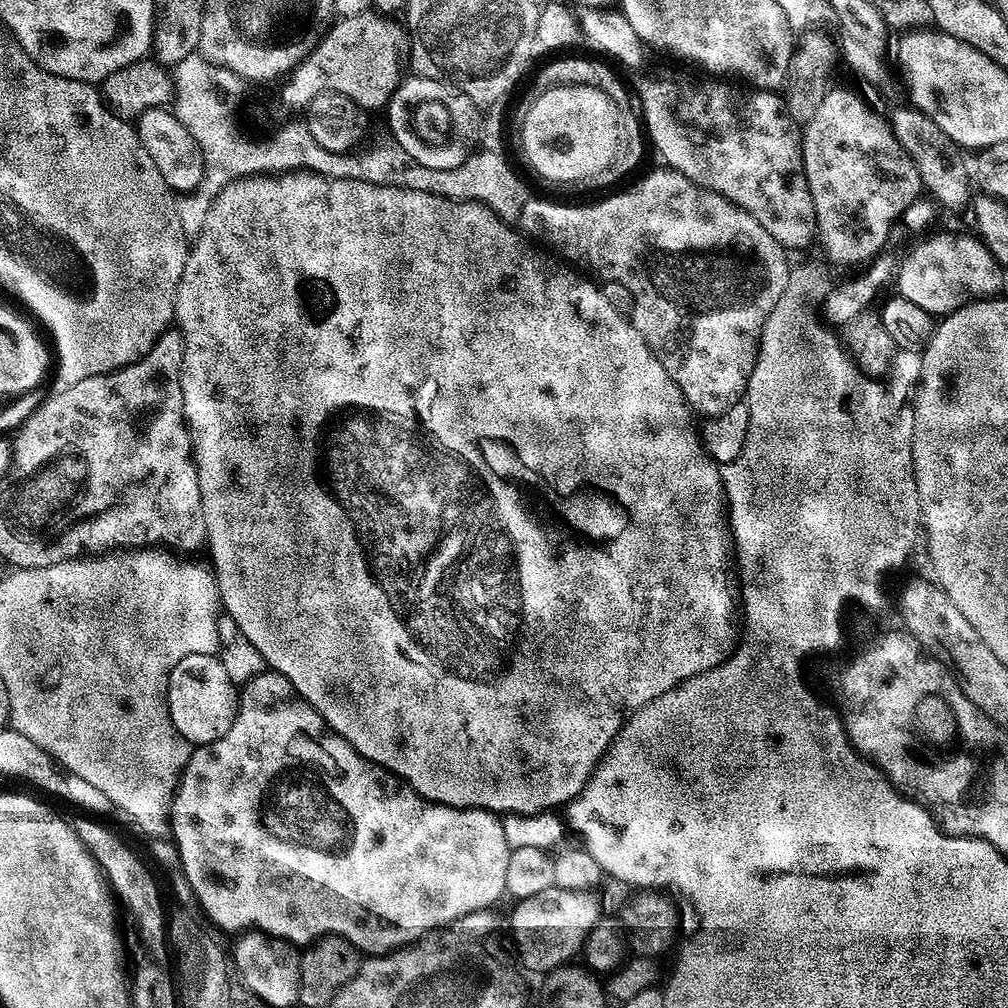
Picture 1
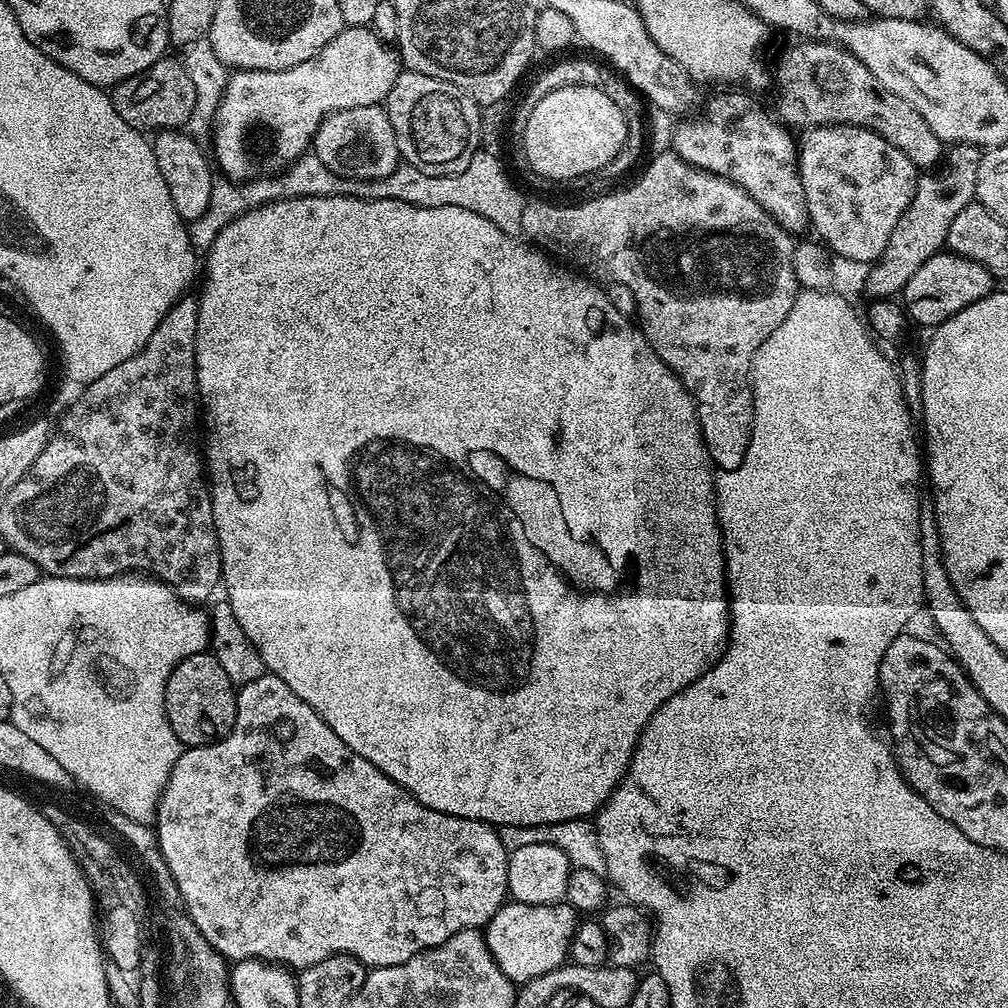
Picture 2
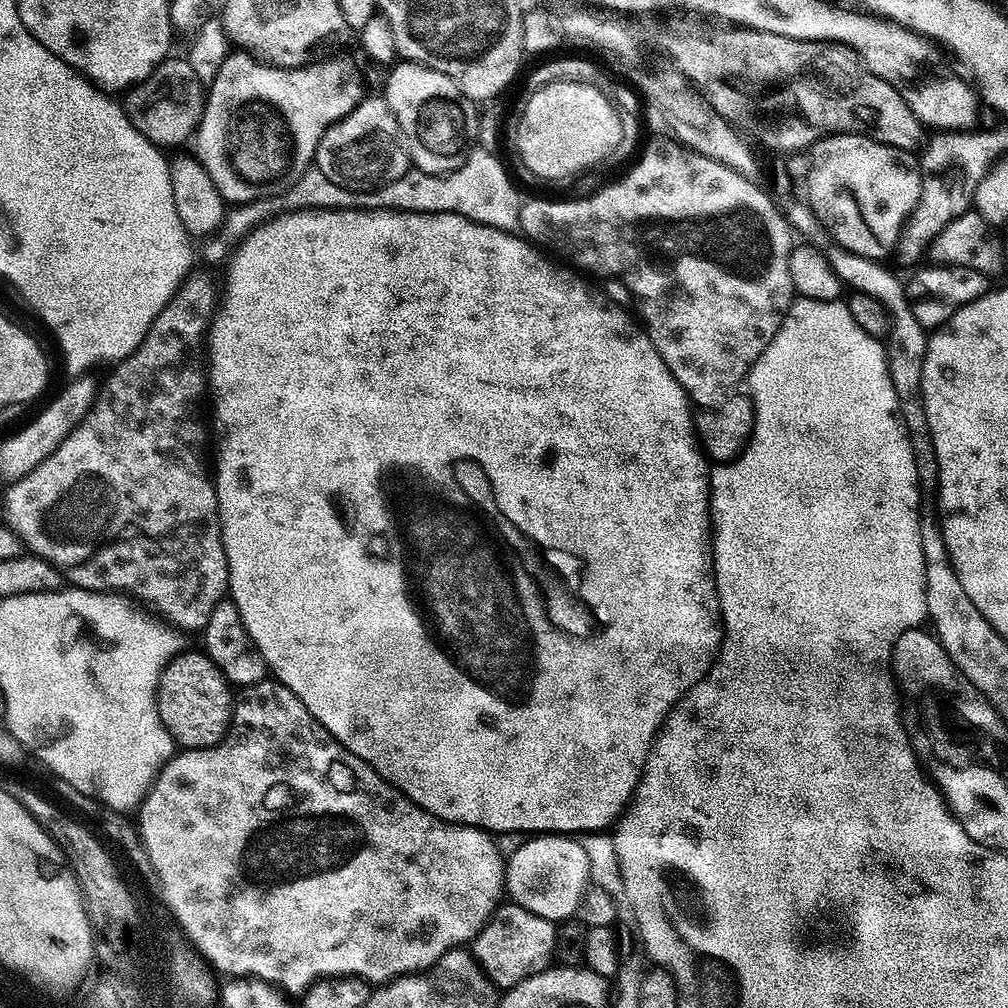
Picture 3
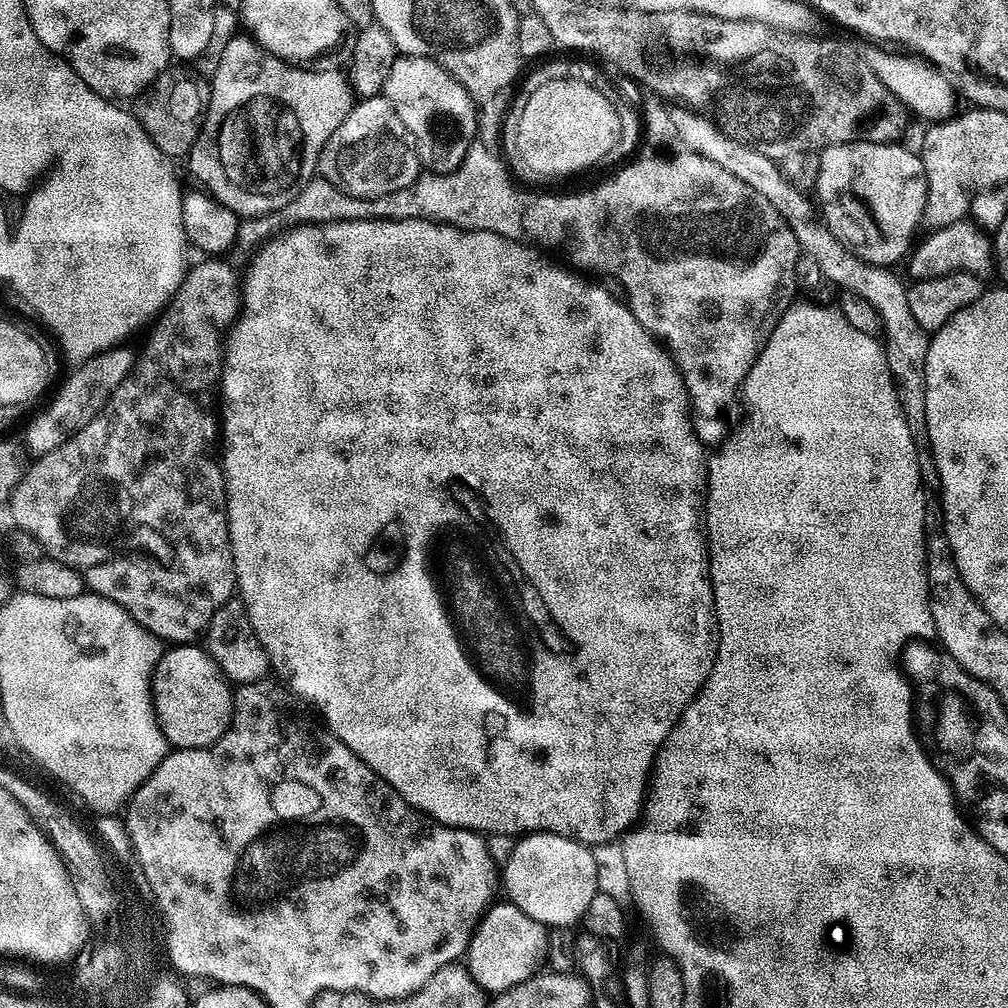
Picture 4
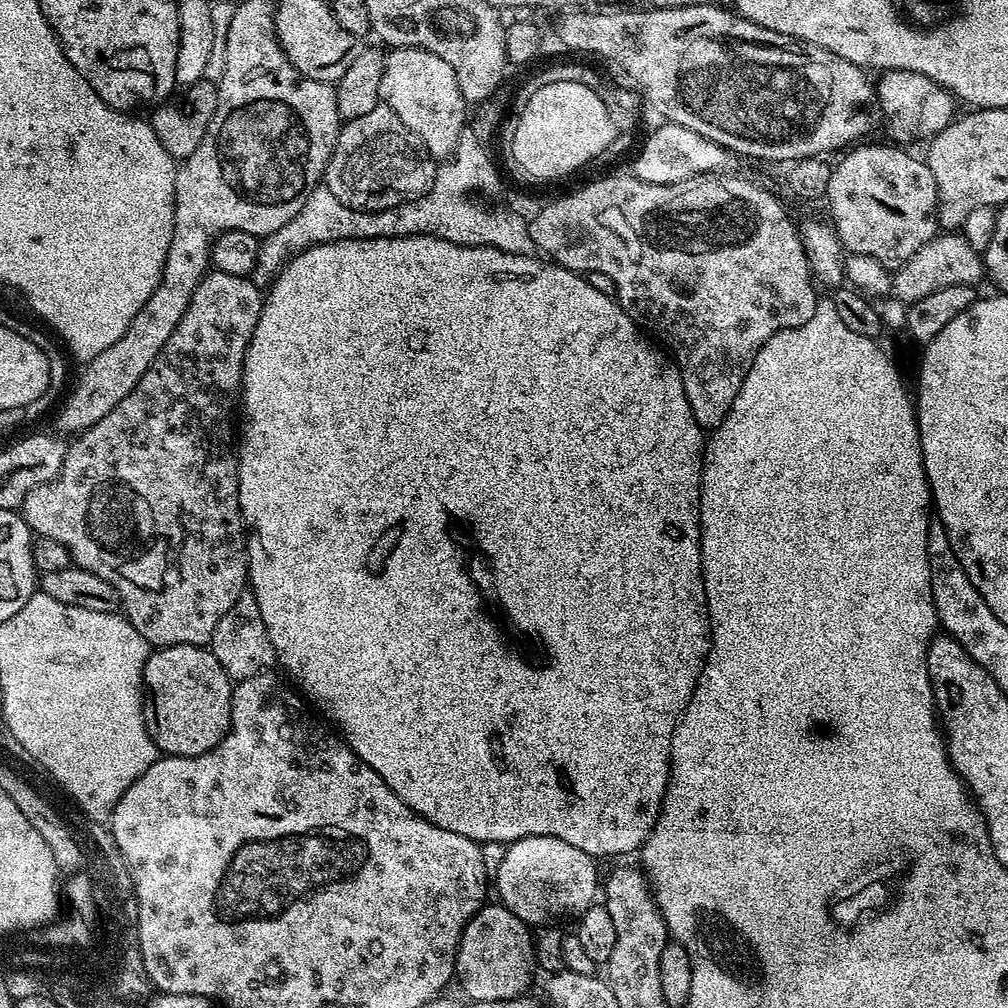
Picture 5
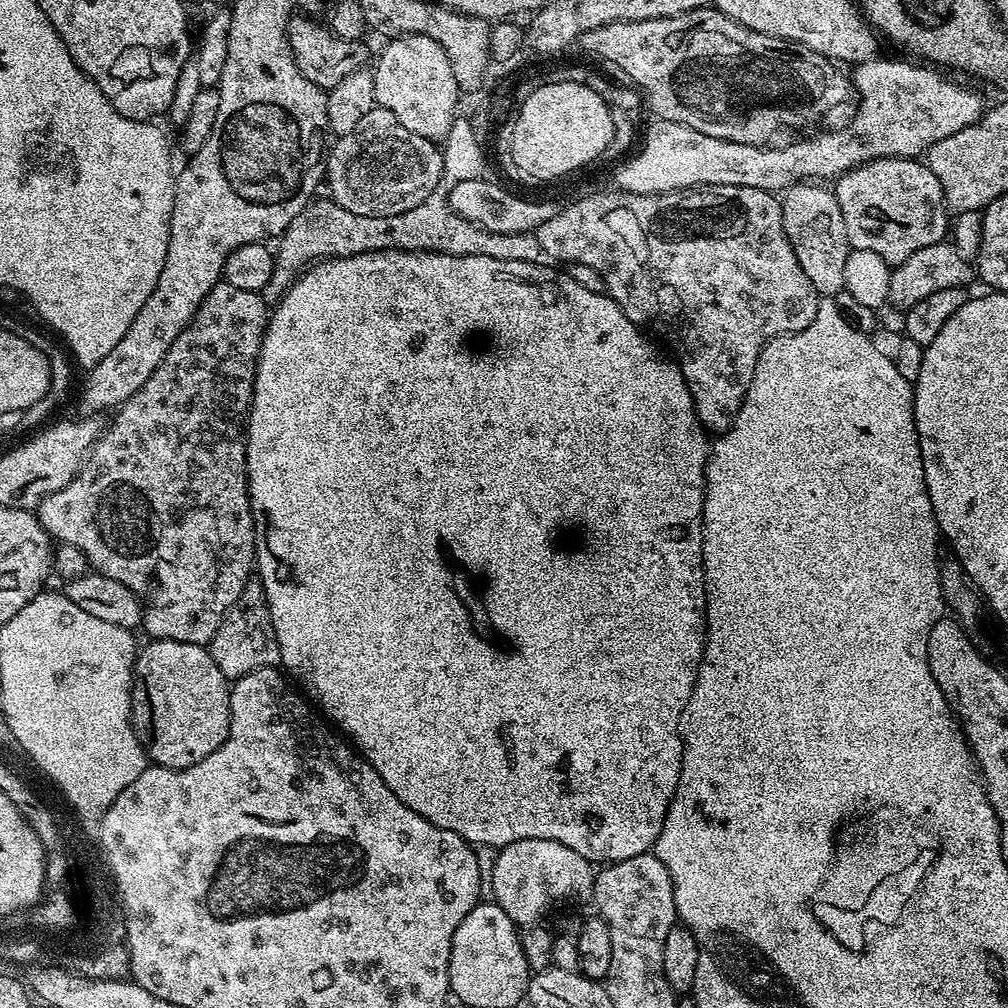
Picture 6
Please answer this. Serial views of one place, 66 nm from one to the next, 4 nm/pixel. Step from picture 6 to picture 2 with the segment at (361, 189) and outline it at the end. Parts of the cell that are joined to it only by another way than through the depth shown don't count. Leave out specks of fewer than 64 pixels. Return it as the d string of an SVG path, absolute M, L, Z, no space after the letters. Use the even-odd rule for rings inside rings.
M375 104L354 106L341 112L329 112L318 126L311 147L334 175L357 182L371 181L376 178L372 176L394 167L402 160L394 126L390 126L386 119L385 109Z

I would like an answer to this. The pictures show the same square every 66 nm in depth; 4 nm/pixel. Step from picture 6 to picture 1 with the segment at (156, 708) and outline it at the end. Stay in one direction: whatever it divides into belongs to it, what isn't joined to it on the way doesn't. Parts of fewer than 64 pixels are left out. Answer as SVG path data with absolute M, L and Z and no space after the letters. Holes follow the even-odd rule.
M190 654L174 666L168 675L168 717L172 720L172 725L178 730L182 739L187 740L189 745L203 746L218 742L230 726L234 726L236 708L240 704L238 695L238 685L230 682L226 669L222 667L219 655L216 654Z

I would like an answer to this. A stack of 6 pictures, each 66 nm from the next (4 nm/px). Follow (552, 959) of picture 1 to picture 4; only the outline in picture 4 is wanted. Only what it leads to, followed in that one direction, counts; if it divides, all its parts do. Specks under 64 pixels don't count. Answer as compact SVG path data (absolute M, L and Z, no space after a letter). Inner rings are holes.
M511 902L503 903L493 903L480 917L472 930L466 951L468 973L474 983L488 994L505 992L518 986L518 982L526 982L537 975L548 954L549 929L534 922L534 918L522 914L522 910L518 910L518 906Z

